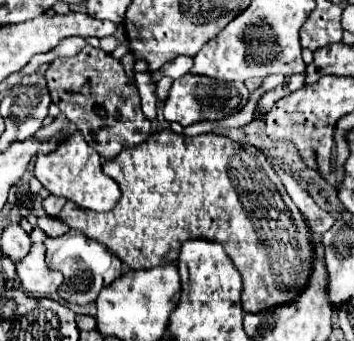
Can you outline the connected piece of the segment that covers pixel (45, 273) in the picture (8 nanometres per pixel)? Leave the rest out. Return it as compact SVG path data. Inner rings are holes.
M32 245L30 253L16 265L20 283L28 293L52 295L58 291L64 279L62 273L48 269L48 265L44 263L44 255L46 255L44 245Z

